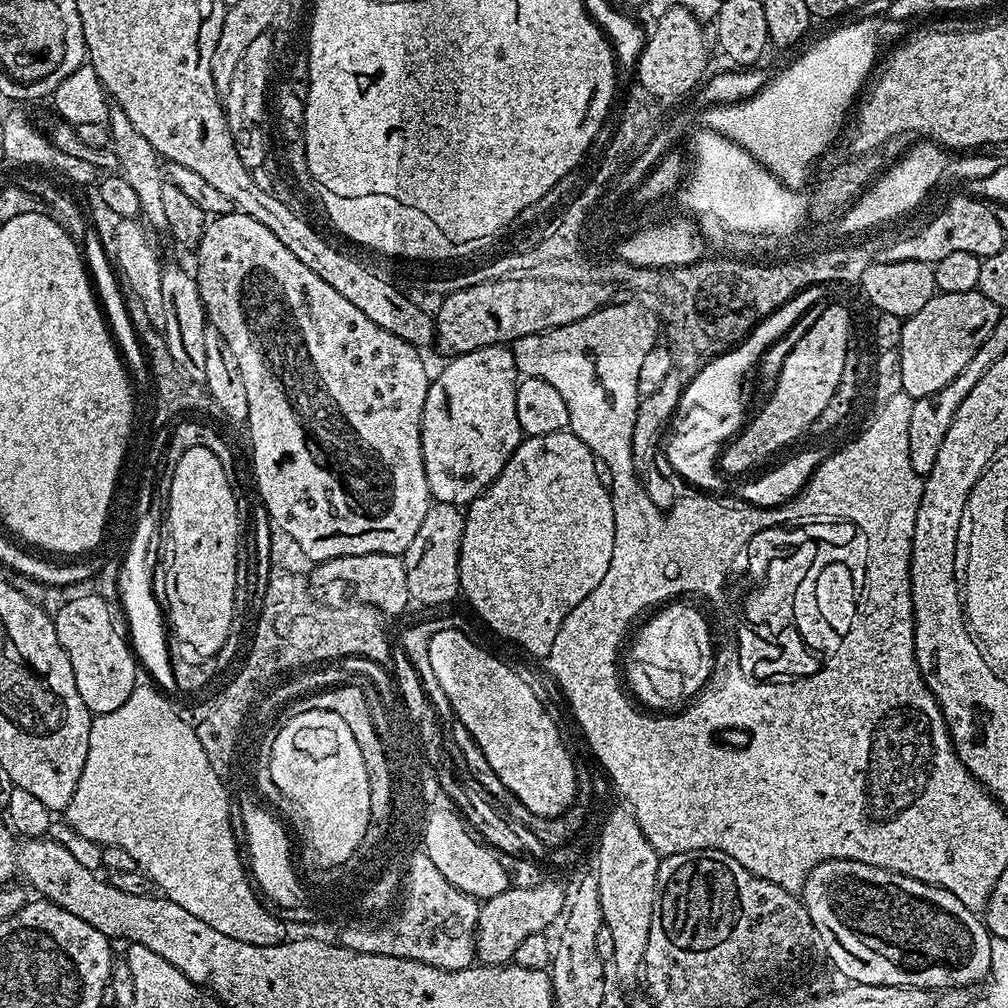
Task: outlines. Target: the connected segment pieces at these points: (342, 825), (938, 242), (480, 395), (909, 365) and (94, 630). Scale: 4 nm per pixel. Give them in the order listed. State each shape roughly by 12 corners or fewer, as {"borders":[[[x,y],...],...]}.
{"borders":[[[338,714],[277,728],[268,776],[328,866],[370,822],[362,750]],[[958,194],[879,263],[926,262],[1005,251],[995,211]],[[511,347],[451,357],[422,410],[437,504],[467,506],[520,445]],[[937,292],[907,317],[899,387],[935,396],[990,338],[1002,309]],[[95,594],[54,612],[78,693],[92,714],[118,710],[138,661]]]}

